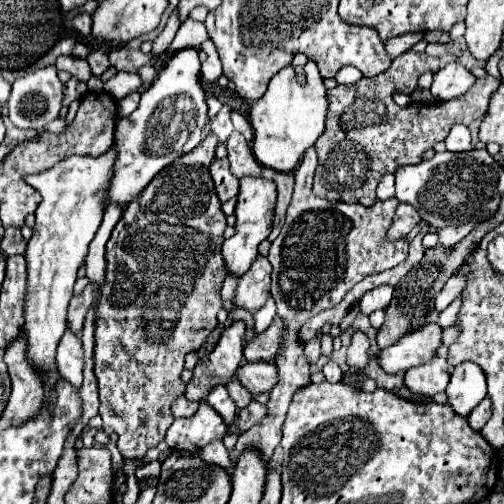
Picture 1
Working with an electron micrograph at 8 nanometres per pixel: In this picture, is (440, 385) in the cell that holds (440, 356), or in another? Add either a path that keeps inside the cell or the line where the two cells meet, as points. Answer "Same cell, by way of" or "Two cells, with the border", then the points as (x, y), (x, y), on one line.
Same cell, by way of (436, 371)

